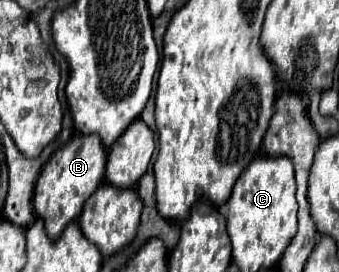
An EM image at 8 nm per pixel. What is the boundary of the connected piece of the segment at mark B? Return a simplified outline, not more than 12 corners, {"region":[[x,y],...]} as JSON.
{"region":[[80,134],[42,168],[32,204],[48,238],[104,182],[100,136]]}

